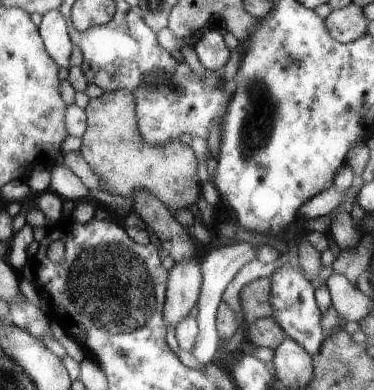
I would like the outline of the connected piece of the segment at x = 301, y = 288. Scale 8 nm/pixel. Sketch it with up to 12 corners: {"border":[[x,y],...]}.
{"border":[[300,266],[270,276],[275,320],[312,358],[325,334]]}

